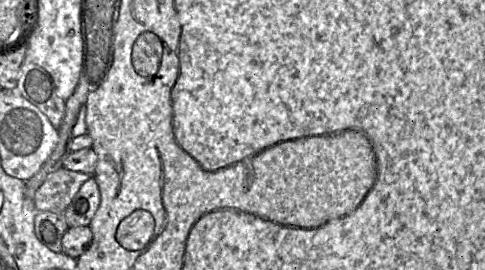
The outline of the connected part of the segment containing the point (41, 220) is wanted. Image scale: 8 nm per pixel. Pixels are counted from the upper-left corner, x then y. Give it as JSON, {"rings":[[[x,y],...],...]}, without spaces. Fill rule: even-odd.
{"rings":[[[37,211],[34,219],[34,230],[37,239],[49,250],[61,253],[62,238],[68,230],[64,213]]]}

